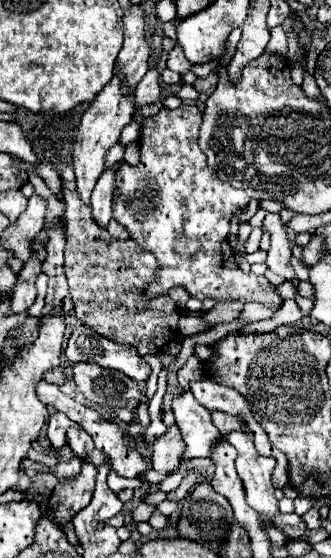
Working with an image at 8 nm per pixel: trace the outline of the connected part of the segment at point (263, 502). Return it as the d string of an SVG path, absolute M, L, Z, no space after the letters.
M234 430L226 434L226 442L232 444L238 452L236 456L236 472L244 484L248 504L262 516L278 512L278 500L274 496L272 486L272 470L276 466L274 458L264 458L256 452L252 430Z

